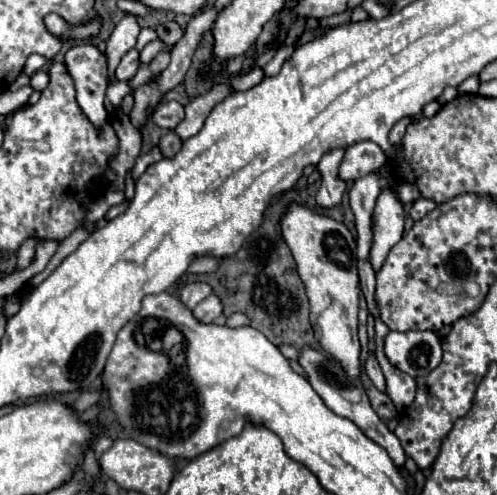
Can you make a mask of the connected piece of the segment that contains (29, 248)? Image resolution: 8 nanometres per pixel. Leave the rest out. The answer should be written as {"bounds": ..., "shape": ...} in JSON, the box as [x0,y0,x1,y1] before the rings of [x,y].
{"bounds":[17,236,39,270],"shape":[[[29,236],[29,238],[23,242],[23,246],[19,248],[17,270],[23,270],[23,268],[27,268],[27,266],[31,264],[31,260],[33,260],[33,256],[35,256],[37,244],[39,244],[39,238],[37,238],[37,236]]]}

